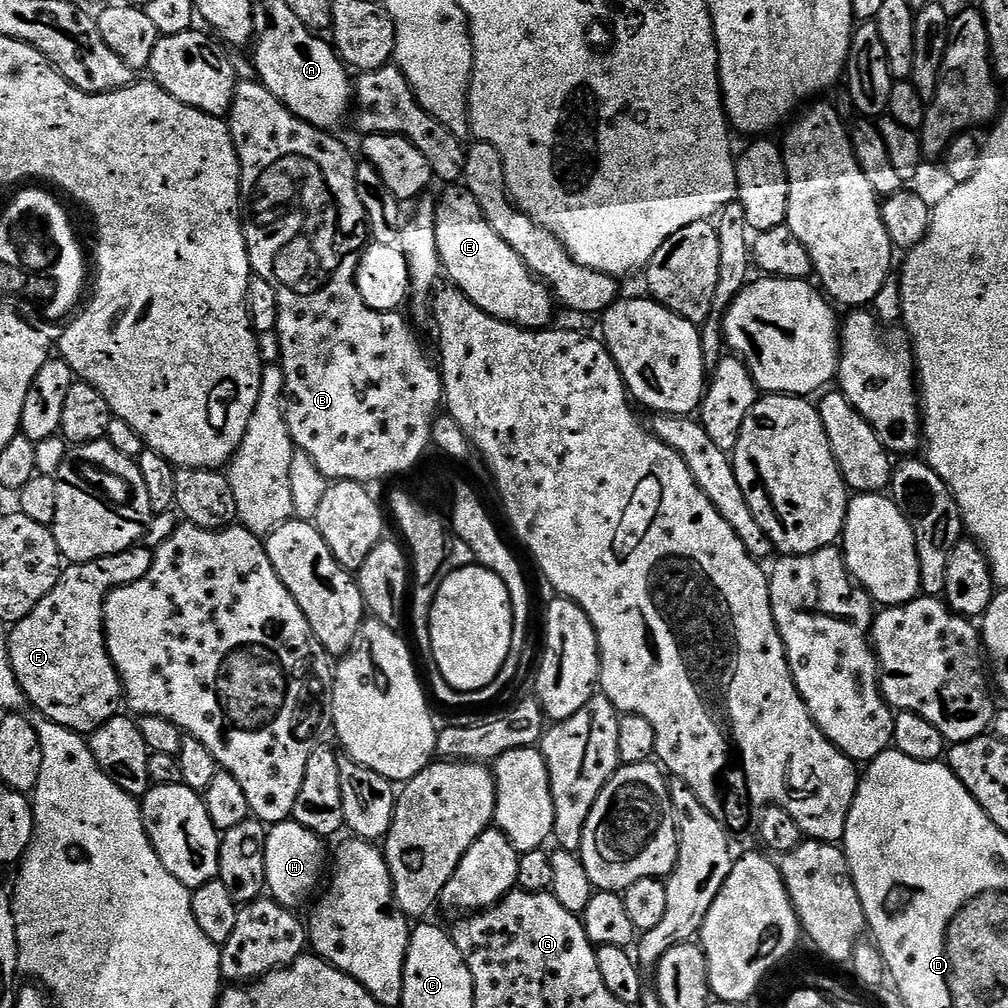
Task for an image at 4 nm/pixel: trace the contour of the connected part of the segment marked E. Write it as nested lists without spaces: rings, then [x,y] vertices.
[[[448,186],[443,190],[445,192],[436,200],[436,237],[443,271],[452,279],[449,281],[486,314],[504,320],[507,324],[533,330],[549,327],[553,323],[554,297],[547,284],[528,269],[526,262],[522,262],[522,258],[518,258],[518,254],[514,254],[514,250],[506,246],[498,234],[494,234],[490,222],[484,220],[478,202],[474,202],[474,194],[470,194],[463,186]]]

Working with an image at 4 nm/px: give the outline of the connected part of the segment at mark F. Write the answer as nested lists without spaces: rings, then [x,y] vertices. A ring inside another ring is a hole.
[[[137,546],[135,548],[127,548],[124,552],[118,554],[110,554],[103,556],[97,560],[91,560],[85,564],[69,563],[67,567],[61,571],[58,582],[54,586],[54,590],[50,590],[50,594],[46,594],[46,598],[42,598],[42,602],[38,602],[38,606],[34,606],[32,613],[26,618],[22,618],[19,622],[11,625],[8,634],[8,661],[14,670],[14,674],[18,678],[18,686],[20,687],[23,699],[28,699],[30,703],[36,707],[35,711],[39,715],[45,716],[48,720],[58,722],[58,726],[66,726],[72,732],[81,734],[91,734],[97,732],[110,717],[117,715],[119,704],[122,704],[122,689],[120,687],[120,676],[116,672],[116,667],[112,664],[112,659],[108,653],[108,647],[104,641],[104,602],[108,599],[109,592],[113,588],[120,588],[123,584],[133,584],[138,582],[138,578],[142,578],[150,570],[152,565],[153,549],[145,546]]]

